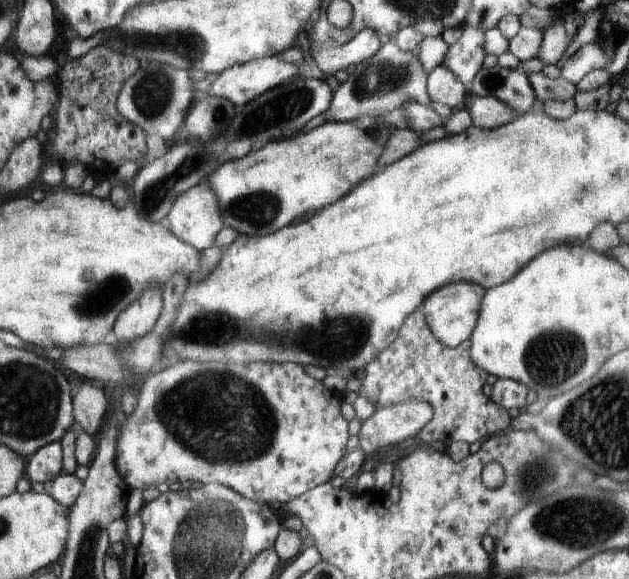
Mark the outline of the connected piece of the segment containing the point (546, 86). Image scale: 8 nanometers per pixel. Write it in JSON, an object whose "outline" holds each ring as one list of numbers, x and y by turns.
{"outline":[[542,73,527,75,533,86,536,97,542,102,567,101,573,99,579,91,577,86,564,77,551,78]]}

